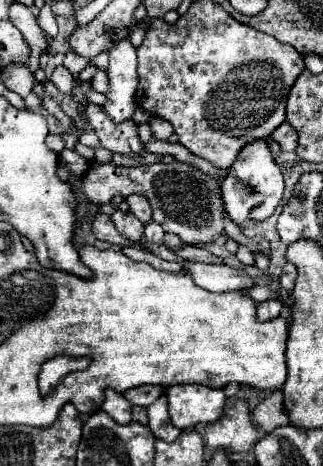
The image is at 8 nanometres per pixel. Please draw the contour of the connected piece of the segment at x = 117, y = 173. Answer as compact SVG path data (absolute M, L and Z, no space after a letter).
M173 161L173 163L155 163L141 167L123 167L113 163L91 165L81 179L83 193L87 201L95 205L109 203L115 195L127 197L139 193L157 209L153 215L155 223L165 221L165 231L179 235L189 245L209 243L223 233L223 201L219 195L219 185L211 175L201 173L199 169Z

